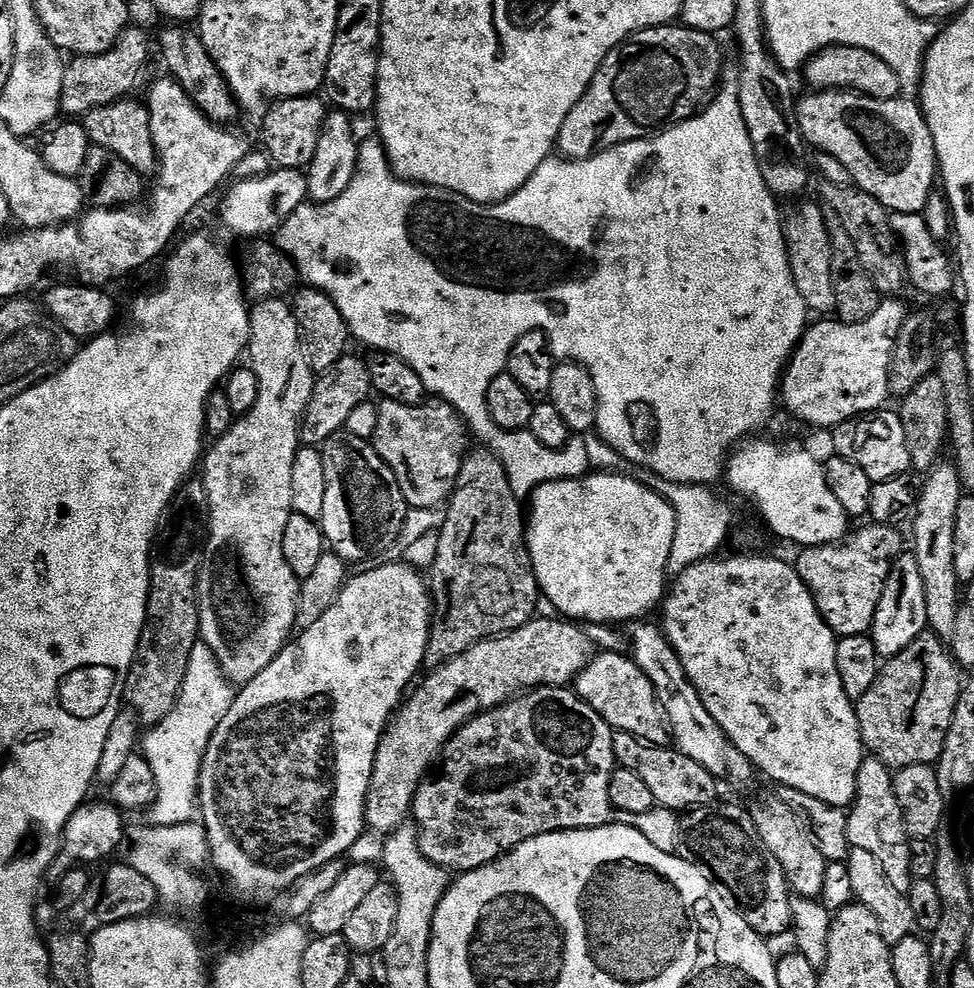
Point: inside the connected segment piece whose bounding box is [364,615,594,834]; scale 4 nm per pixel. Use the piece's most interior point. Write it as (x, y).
(545, 653)

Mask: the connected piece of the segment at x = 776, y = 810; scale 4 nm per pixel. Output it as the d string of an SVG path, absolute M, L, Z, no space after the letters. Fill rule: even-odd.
M769 798L757 812L754 812L754 819L766 850L770 850L770 854L778 858L778 866L782 866L782 874L789 889L795 895L805 896L811 900L823 897L830 862L822 854L822 850L818 850L818 846L814 846L810 838L806 838L806 830L802 830L802 826L790 814L788 807L778 799Z

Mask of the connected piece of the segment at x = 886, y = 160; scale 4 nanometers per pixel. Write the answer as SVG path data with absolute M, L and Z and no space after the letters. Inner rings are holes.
M812 90L809 96L800 96L796 101L796 125L800 127L800 134L809 145L812 144L817 153L832 155L852 175L852 184L861 188L866 194L872 195L886 208L889 213L901 212L902 214L923 213L928 197L933 195L932 183L938 180L938 161L936 158L936 147L934 138L930 134L930 126L924 117L924 111L920 109L919 103L912 98L897 98L895 100L875 100L869 96L862 96L859 92L847 90Z

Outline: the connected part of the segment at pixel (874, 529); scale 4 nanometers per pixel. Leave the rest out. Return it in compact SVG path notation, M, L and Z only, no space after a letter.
M865 523L865 528L860 528L849 535L843 542L819 544L813 548L804 548L801 556L794 560L796 573L816 599L818 610L824 620L832 627L837 637L862 636L872 631L872 623L878 610L878 602L884 593L886 582L890 578L892 568L899 556L905 555L904 540L900 537L901 529L890 524Z

